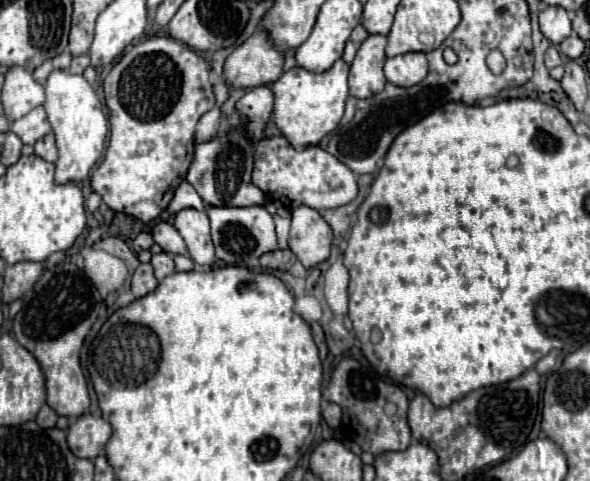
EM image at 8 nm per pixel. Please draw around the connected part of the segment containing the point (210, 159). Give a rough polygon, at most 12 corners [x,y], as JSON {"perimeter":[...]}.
{"perimeter":[[248,123],[196,145],[186,181],[210,205],[264,205]]}

